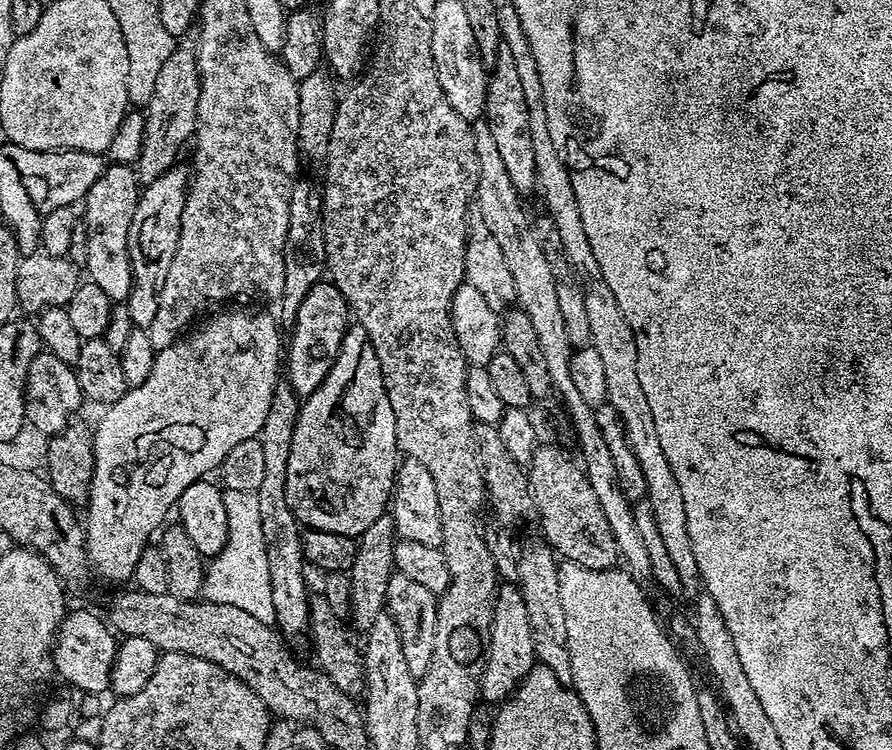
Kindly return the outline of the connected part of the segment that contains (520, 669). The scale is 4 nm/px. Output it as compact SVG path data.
M501 583L496 589L496 598L492 606L492 633L488 643L488 658L480 675L480 696L488 699L492 706L499 705L515 692L516 687L524 681L526 674L535 668L537 663L534 637L530 635L530 618L526 614L526 602L522 602L522 594L517 585Z

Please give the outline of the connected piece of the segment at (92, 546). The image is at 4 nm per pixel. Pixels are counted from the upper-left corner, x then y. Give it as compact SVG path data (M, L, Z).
M232 306L229 312L220 312L217 316L209 318L205 324L197 323L191 330L185 331L179 338L173 340L170 346L159 349L154 358L154 366L150 370L150 376L141 384L129 387L128 392L118 402L107 405L100 416L100 421L94 424L92 441L94 442L94 468L92 484L89 486L86 509L88 508L88 520L86 519L86 531L84 533L84 549L88 552L88 567L91 575L108 584L120 584L131 581L132 571L138 562L138 558L149 547L148 540L157 535L158 529L165 523L164 515L170 512L177 498L196 480L203 480L209 475L208 471L219 469L220 464L244 439L259 437L262 430L262 422L266 422L266 413L270 410L270 398L274 394L278 383L276 371L282 368L282 340L280 344L280 330L276 326L277 317L268 312L251 312L248 306Z

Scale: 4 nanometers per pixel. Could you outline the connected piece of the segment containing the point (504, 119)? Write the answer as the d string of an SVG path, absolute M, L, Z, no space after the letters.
M503 46L497 50L496 61L490 69L483 119L488 121L490 134L494 134L498 155L510 174L510 182L514 182L514 190L521 194L535 193L537 191L536 167L534 146L530 143L530 114L526 114L526 98L522 94L521 79L518 78L513 55Z

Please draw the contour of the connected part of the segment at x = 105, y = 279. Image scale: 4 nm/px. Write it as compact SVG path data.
M112 162L101 171L100 177L90 186L82 201L82 223L86 230L86 258L83 267L88 268L87 279L94 286L100 287L106 298L113 302L127 301L132 289L128 235L130 218L134 218L141 191L142 185L136 179L135 167Z

